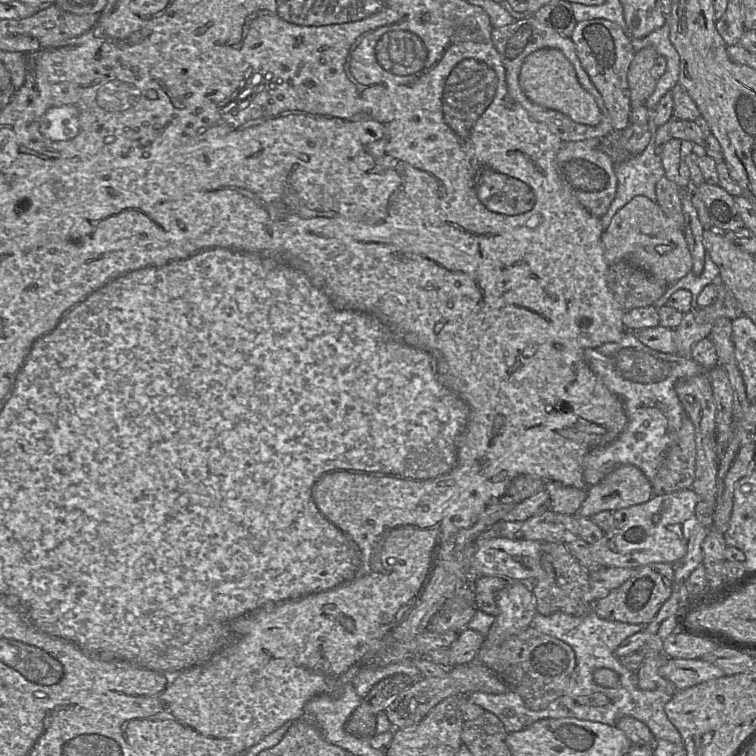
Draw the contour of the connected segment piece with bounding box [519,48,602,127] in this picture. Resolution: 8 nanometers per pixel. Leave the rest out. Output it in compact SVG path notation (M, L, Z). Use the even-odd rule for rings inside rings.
M543 48L529 54L522 64L519 82L533 103L561 112L576 123L595 127L602 120L594 97L581 86L572 63L558 49Z

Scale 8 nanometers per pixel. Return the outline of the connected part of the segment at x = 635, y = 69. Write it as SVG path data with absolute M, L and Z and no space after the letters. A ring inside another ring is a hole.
M652 46L644 47L636 52L627 76L631 108L645 105L654 92L657 80L652 77L651 70L657 57L658 54Z

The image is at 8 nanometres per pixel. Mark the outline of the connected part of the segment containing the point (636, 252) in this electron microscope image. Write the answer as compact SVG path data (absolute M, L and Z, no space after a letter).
M636 196L613 217L602 234L604 258L610 265L626 261L673 285L692 271L692 256L683 233L665 216L660 206L645 196Z

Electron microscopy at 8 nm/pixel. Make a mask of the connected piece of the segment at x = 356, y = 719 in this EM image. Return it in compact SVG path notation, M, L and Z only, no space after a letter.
M395 674L379 681L346 720L344 730L356 738L372 738L376 734L378 713L412 684L413 679L405 674Z

